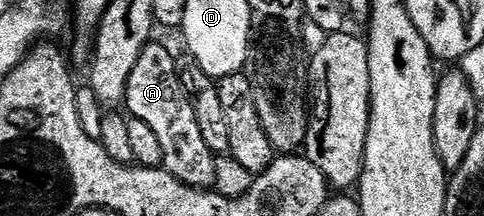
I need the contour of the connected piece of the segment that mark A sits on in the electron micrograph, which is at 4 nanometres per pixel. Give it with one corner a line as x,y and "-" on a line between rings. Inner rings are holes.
157,43
148,44
144,47
140,59
136,59
136,68
132,71
131,78
128,79
124,109
130,117
140,119
144,123
148,123
148,127
152,127
152,132
156,134
156,140
160,143
162,152
161,168
176,175
176,179
180,179
180,183
191,185
194,189
210,189
213,186
216,155
210,150
208,143
204,143
200,123
196,123
196,111
192,111
192,103
178,78
178,61
164,46
157,45

